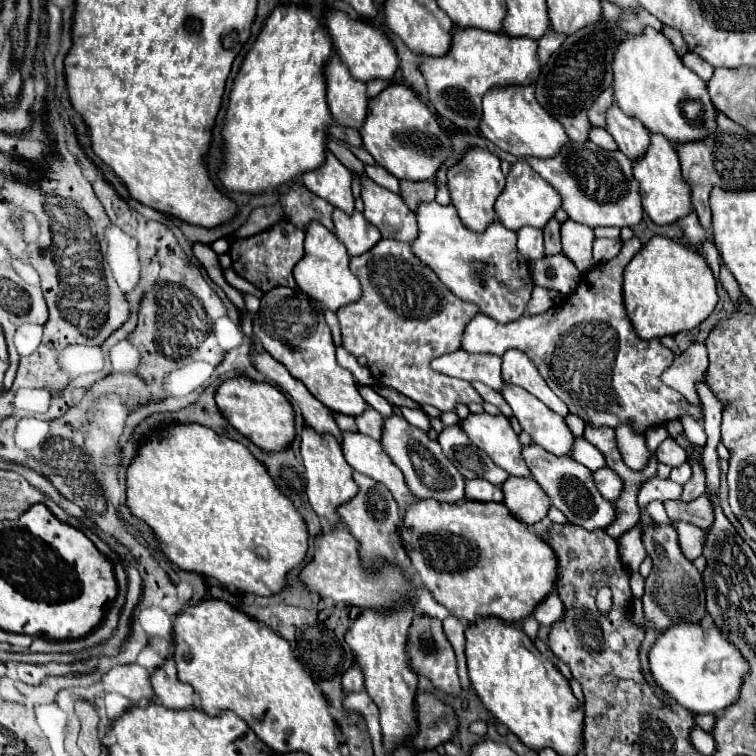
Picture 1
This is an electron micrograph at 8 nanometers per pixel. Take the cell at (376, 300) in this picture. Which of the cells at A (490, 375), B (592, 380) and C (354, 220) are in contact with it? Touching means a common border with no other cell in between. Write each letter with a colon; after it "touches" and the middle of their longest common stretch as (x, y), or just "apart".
A: touches (447, 374)
B: touches (465, 328)
C: touches (366, 251)

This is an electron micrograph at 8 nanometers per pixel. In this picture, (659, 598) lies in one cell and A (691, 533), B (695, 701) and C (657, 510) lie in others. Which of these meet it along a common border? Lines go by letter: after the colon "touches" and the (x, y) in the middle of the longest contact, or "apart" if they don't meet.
A: touches (680, 545)
B: touches (679, 624)
C: touches (665, 524)

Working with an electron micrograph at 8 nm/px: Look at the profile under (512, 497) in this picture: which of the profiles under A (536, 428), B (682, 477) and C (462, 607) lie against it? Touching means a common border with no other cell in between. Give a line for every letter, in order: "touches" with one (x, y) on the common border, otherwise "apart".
A: apart
B: apart
C: touches (515, 514)

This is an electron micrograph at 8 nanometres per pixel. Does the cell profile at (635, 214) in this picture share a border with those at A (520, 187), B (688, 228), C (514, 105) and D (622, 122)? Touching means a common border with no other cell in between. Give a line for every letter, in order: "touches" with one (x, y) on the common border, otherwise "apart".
A: touches (545, 179)
B: apart
C: touches (550, 157)
D: touches (626, 155)

